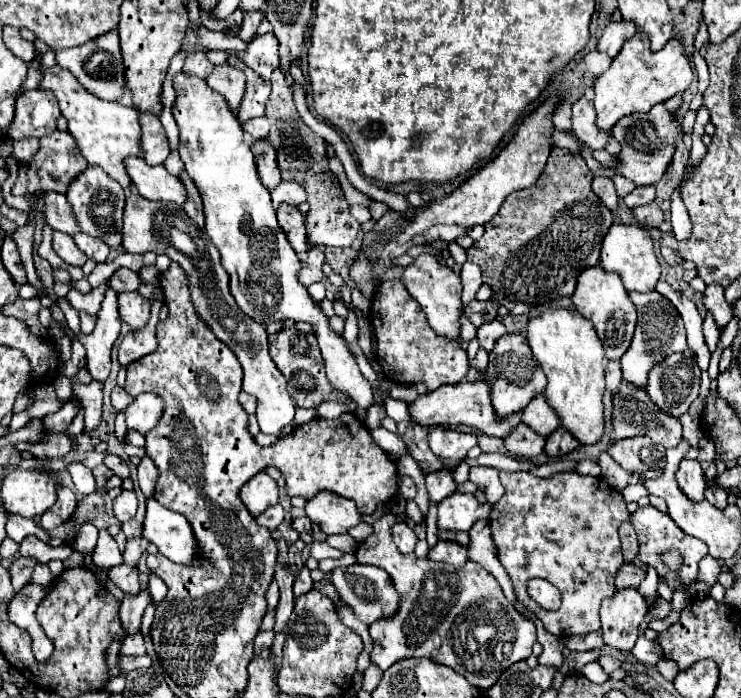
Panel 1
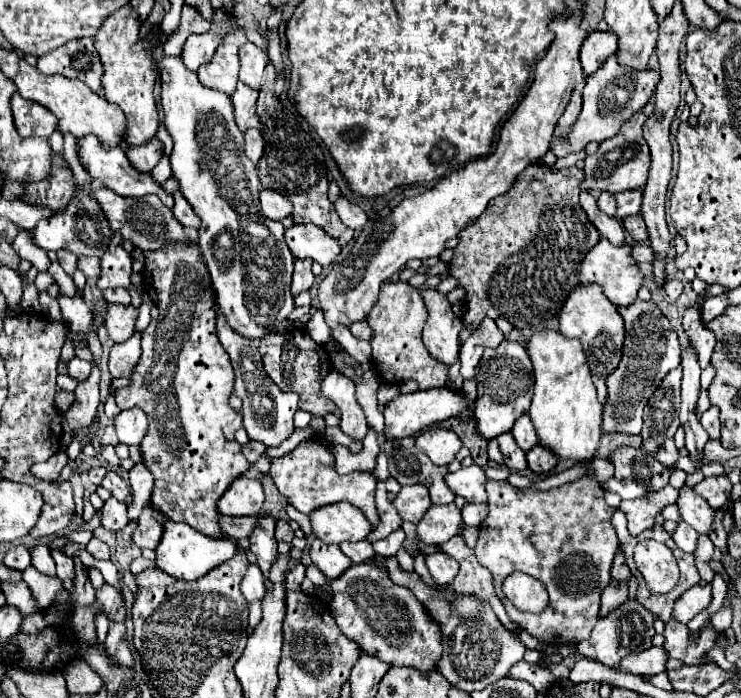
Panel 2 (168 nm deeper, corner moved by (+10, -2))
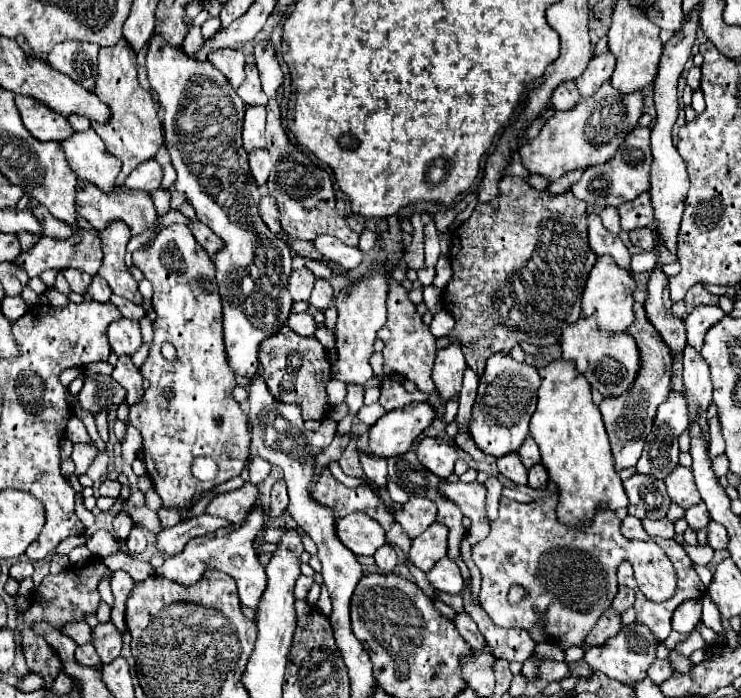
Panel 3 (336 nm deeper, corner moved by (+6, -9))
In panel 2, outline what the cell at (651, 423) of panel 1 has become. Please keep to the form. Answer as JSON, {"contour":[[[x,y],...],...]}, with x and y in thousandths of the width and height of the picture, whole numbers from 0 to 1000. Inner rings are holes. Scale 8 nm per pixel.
{"contour":[[[899,630],[891,642],[888,642],[888,659],[896,665],[896,668],[907,668],[912,659],[915,659],[915,642],[910,639],[910,630]]]}

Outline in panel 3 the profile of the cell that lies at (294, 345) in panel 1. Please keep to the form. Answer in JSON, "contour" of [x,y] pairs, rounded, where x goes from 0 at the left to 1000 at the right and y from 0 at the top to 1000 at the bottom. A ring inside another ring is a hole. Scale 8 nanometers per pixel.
{"contour":[[[383,466],[372,480],[351,491],[351,523],[359,554],[372,574],[402,580],[410,603],[435,603],[440,597],[440,549],[448,543],[448,523],[440,514],[440,500],[426,483],[405,483],[389,466]]]}

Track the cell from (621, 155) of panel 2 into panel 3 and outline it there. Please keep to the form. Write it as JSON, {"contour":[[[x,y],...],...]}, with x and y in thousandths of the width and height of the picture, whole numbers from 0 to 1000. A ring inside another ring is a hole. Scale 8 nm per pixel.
{"contour":[[[856,182],[850,196],[842,202],[842,211],[834,213],[834,219],[818,231],[818,236],[802,236],[791,242],[785,256],[772,265],[772,277],[796,294],[834,297],[877,271],[877,236],[877,182]]]}

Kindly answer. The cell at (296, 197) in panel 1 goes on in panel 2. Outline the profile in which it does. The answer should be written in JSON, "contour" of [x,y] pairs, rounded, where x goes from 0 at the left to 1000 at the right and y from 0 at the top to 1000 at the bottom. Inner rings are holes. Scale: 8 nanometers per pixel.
{"contour":[[[354,272],[351,289],[354,289],[356,309],[364,315],[381,315],[394,304],[394,289],[370,272]]]}

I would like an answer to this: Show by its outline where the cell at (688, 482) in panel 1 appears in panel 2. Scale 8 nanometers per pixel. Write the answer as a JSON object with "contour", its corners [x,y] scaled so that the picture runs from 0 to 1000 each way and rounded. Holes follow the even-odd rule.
{"contour":[[[920,696],[912,725],[918,731],[920,745],[926,745],[931,754],[937,754],[937,759],[942,759],[945,765],[955,765],[958,759],[958,742],[964,739],[961,728],[955,725],[955,719],[950,713],[945,713],[931,696]]]}

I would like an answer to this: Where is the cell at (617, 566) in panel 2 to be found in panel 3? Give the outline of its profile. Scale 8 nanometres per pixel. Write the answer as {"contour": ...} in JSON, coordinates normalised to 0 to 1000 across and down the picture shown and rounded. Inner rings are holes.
{"contour":[[[837,841],[837,844],[834,844],[834,852],[831,852],[829,864],[826,864],[826,872],[839,881],[845,872],[853,870],[853,864],[856,864],[856,847]]]}

